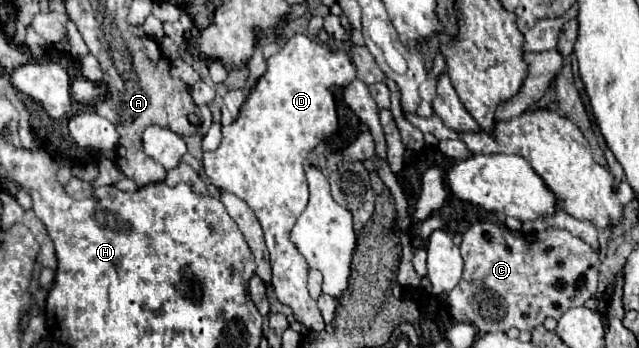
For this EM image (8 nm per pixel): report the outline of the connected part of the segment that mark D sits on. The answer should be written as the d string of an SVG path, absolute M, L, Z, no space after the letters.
M306 34L292 36L284 48L268 58L268 70L266 74L256 82L254 90L246 98L240 116L230 124L222 128L222 142L214 152L204 152L204 172L210 178L214 186L220 190L230 190L238 198L244 198L248 206L254 210L256 218L260 220L260 226L264 230L266 246L270 252L270 264L272 264L272 284L276 290L276 296L282 304L290 306L294 312L294 318L300 320L308 330L320 332L324 330L324 320L320 320L320 310L316 302L310 298L306 282L308 282L308 262L298 252L294 242L290 240L290 230L296 224L298 216L304 212L308 204L308 182L304 176L304 160L306 154L316 148L318 142L328 138L336 126L336 104L332 86L348 86L356 78L356 68L344 50L344 46L338 46L332 50L328 44L316 42L314 38Z

